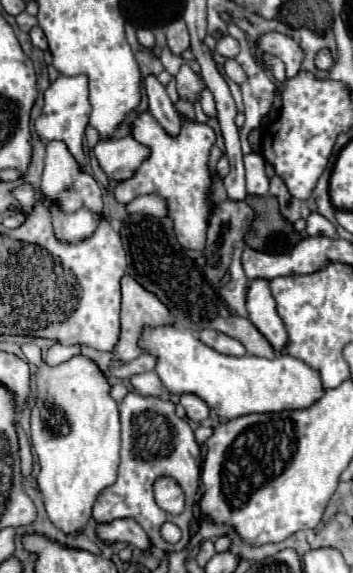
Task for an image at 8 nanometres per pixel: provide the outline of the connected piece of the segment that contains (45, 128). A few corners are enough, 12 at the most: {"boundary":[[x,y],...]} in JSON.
{"boundary":[[59,75],[35,129],[83,165],[91,115],[87,75]]}

